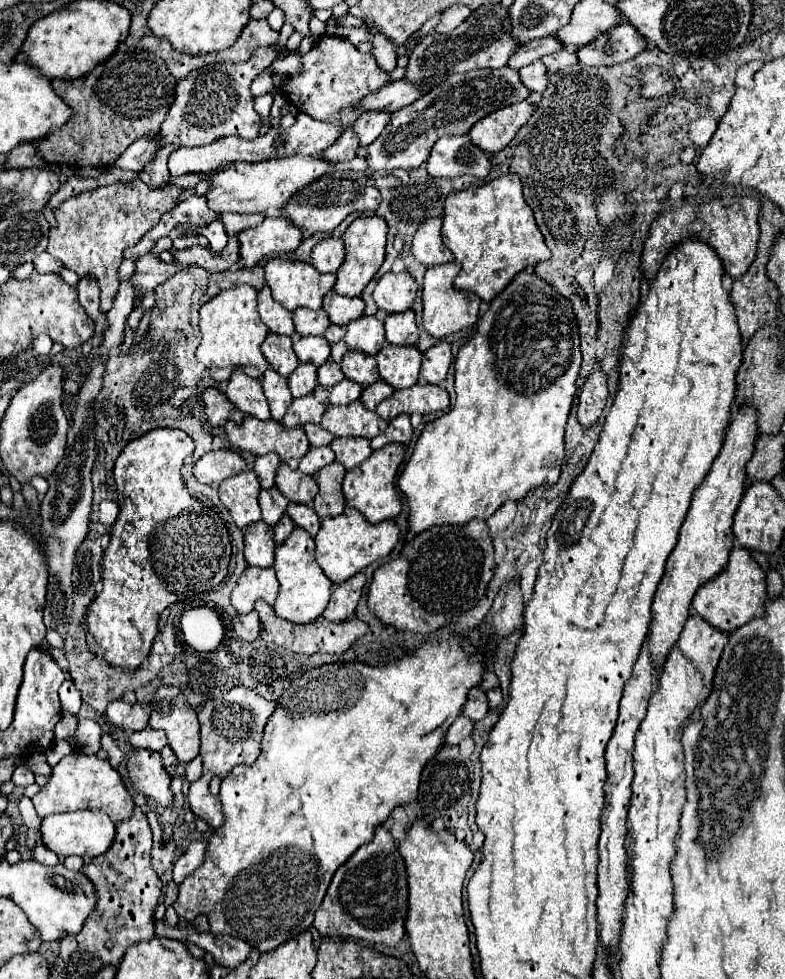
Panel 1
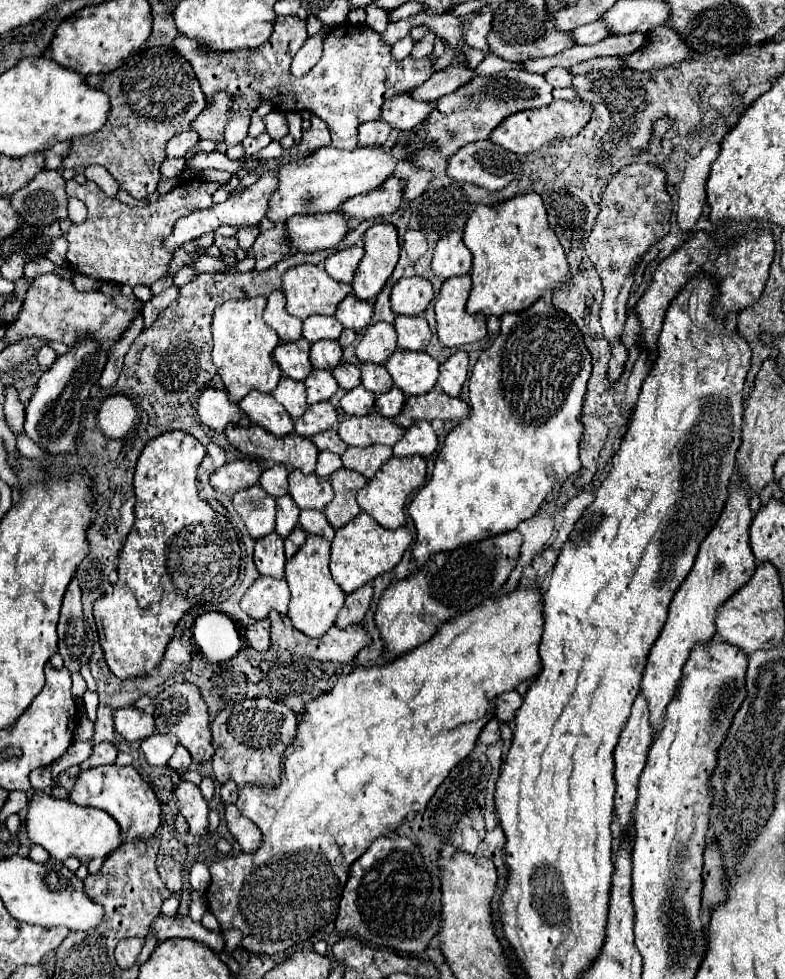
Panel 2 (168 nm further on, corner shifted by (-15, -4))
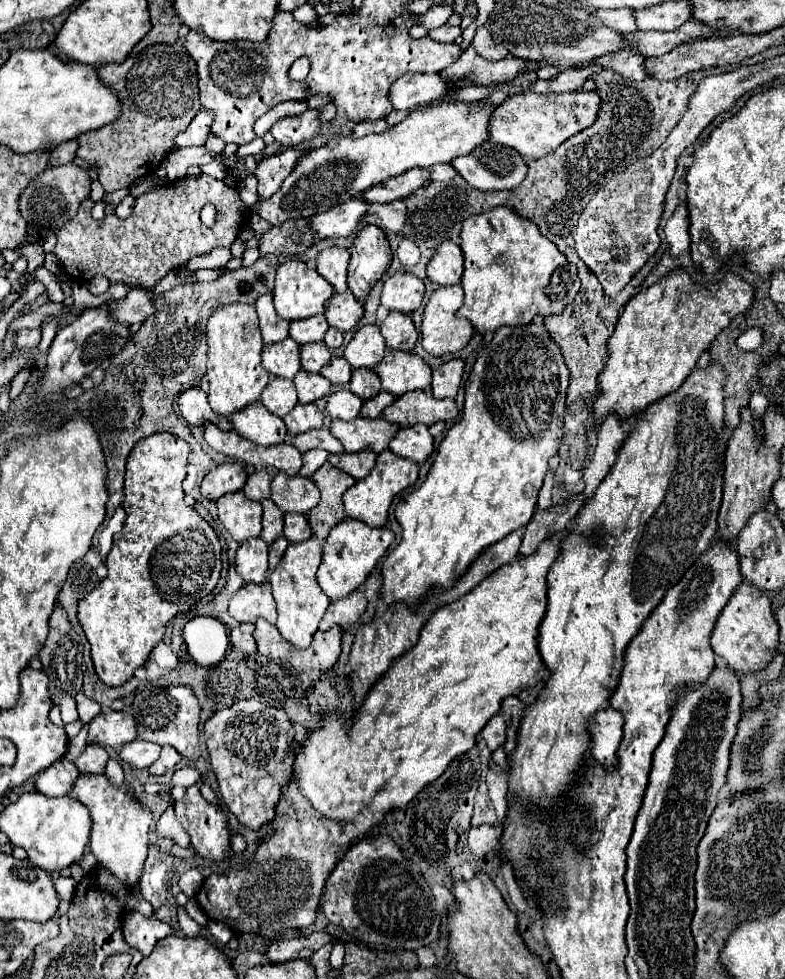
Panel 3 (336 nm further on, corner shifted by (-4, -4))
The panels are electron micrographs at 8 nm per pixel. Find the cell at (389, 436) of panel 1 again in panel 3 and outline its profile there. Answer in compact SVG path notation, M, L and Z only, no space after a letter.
M425 425L405 427L397 431L393 441L389 443L389 449L399 457L423 463L433 453L433 437Z

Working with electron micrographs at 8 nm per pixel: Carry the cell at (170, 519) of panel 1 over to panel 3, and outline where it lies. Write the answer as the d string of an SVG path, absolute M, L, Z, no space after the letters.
M157 433L141 439L127 459L125 473L125 501L123 509L127 519L123 529L113 537L113 549L109 551L105 565L111 573L101 581L97 589L79 601L79 623L91 643L91 659L99 679L105 685L117 687L133 677L133 671L141 667L153 647L163 639L165 625L181 611L199 603L209 591L215 589L223 563L221 543L213 527L183 501L181 483L187 475L187 455L191 453L189 443L171 435Z

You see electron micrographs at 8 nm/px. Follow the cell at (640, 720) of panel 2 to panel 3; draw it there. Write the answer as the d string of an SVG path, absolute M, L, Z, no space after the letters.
M613 707L603 709L603 711L597 711L591 717L589 731L591 731L591 741L593 741L593 757L609 773L615 771L615 767L619 763L617 749L621 745L623 725L625 725L625 719Z

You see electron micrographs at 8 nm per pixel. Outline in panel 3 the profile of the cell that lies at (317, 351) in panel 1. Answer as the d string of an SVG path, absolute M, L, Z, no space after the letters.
M307 343L301 347L301 367L311 373L319 373L321 367L331 359L325 343Z

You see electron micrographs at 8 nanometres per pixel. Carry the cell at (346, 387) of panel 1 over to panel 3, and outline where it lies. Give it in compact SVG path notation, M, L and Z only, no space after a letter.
M341 389L337 393L331 393L327 399L327 413L331 417L343 419L343 421L351 421L359 415L363 407L363 399L357 397L355 393L351 393L349 389Z

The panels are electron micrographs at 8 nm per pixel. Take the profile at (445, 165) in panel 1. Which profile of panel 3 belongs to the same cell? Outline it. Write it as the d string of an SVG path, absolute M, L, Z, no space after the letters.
M485 141L469 155L453 159L451 165L473 189L479 191L513 189L527 175L527 165L517 151L491 141Z

